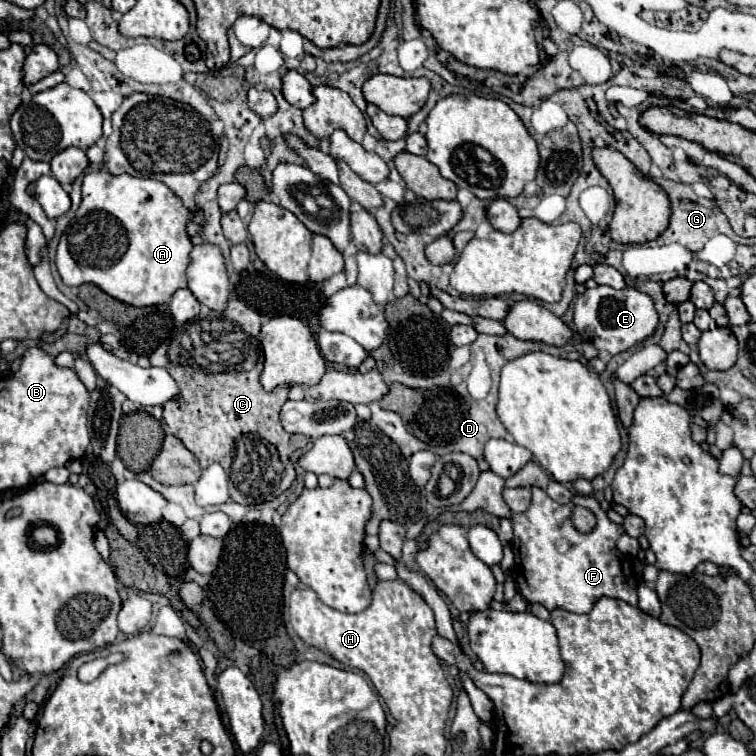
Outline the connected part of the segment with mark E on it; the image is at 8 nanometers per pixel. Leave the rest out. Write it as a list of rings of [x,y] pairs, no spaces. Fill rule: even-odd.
[[[597,285],[595,289],[587,289],[575,301],[575,331],[583,341],[593,343],[597,349],[607,349],[611,355],[623,353],[633,345],[651,337],[659,325],[659,315],[655,311],[655,303],[647,293],[637,289],[613,289],[607,285]]]

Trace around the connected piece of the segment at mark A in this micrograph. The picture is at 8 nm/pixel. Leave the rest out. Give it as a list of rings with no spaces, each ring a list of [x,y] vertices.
[[[103,169],[87,173],[77,217],[57,247],[57,271],[69,287],[93,283],[133,307],[169,303],[177,289],[187,287],[185,269],[193,249],[185,231],[187,221],[203,225],[203,213],[189,213],[161,181],[127,173],[111,175]]]

